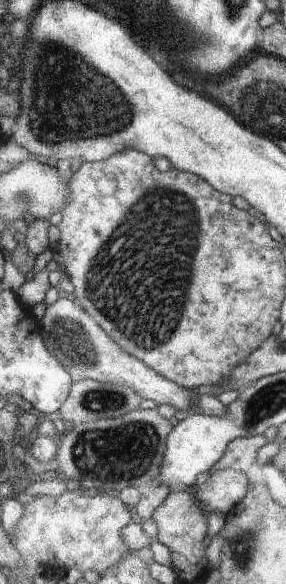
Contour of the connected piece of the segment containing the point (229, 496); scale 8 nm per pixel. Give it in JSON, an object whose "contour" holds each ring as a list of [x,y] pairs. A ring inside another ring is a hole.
{"contour":[[[221,469],[215,474],[210,473],[206,480],[211,484],[197,486],[195,496],[208,515],[232,513],[237,504],[244,500],[243,496],[248,496],[247,478],[239,470]]]}

